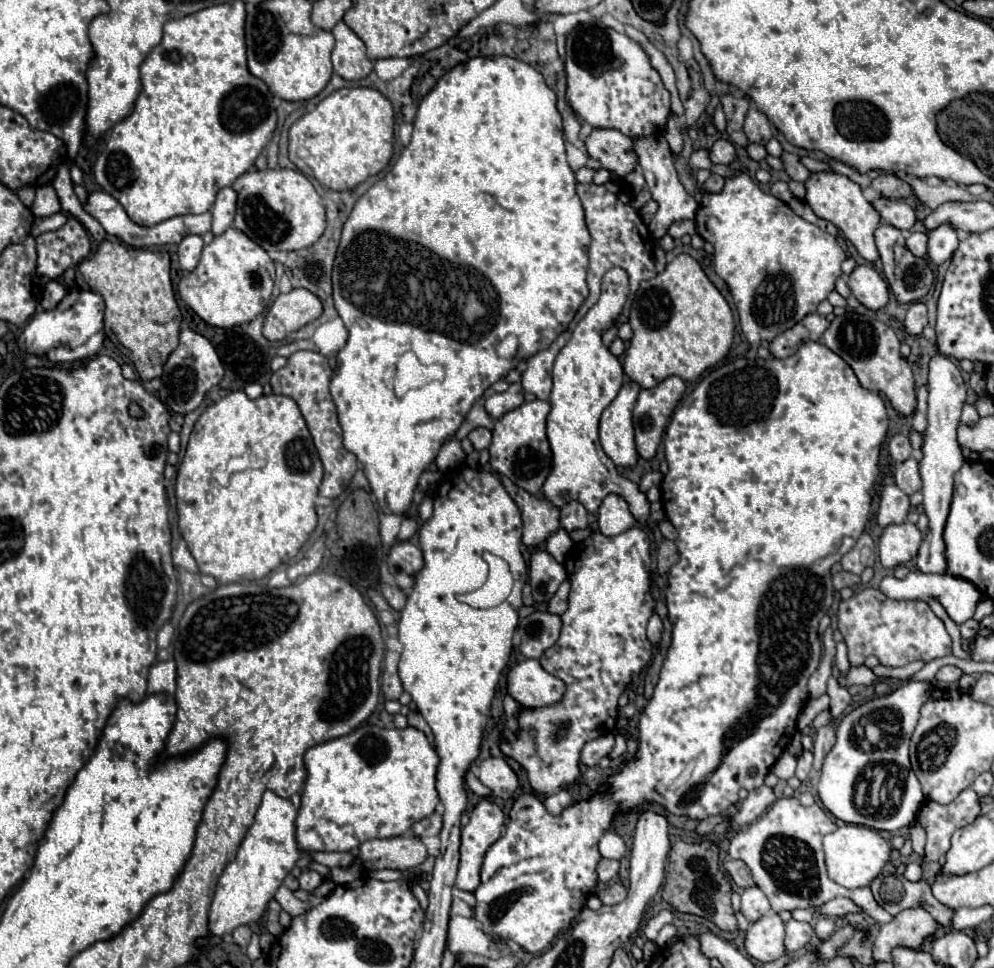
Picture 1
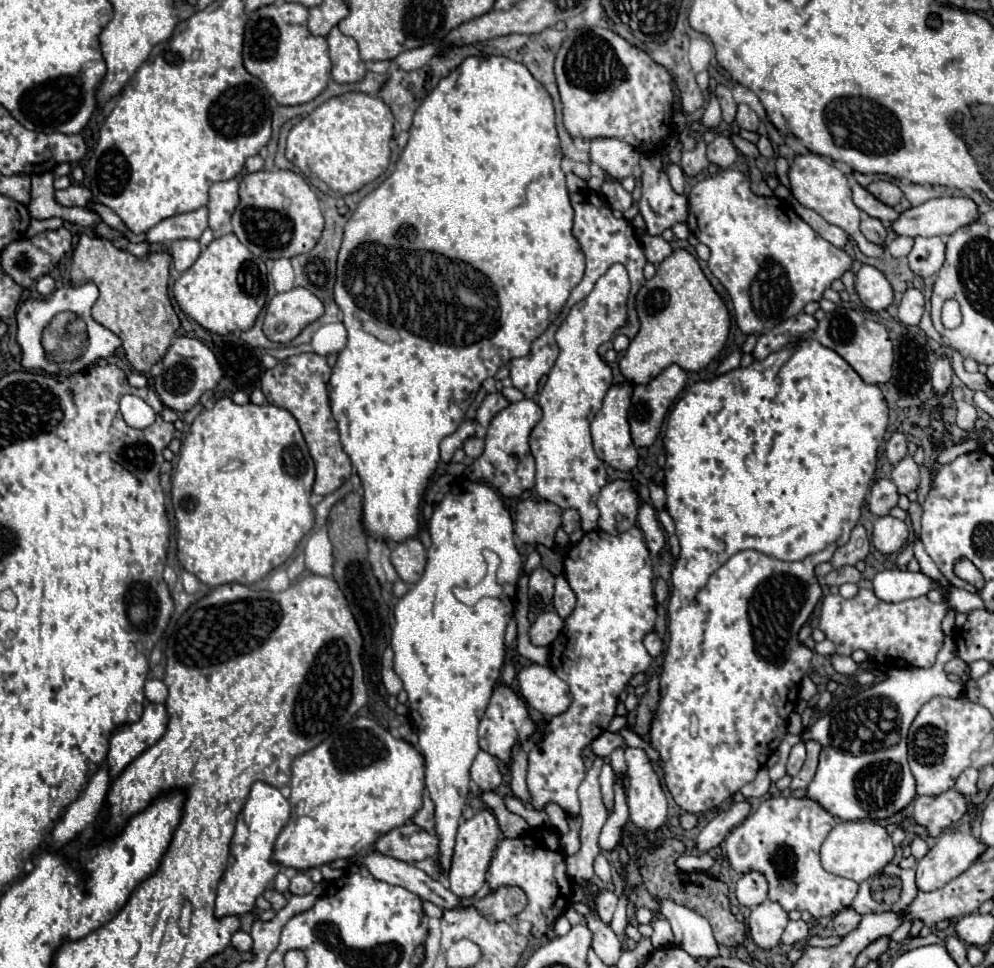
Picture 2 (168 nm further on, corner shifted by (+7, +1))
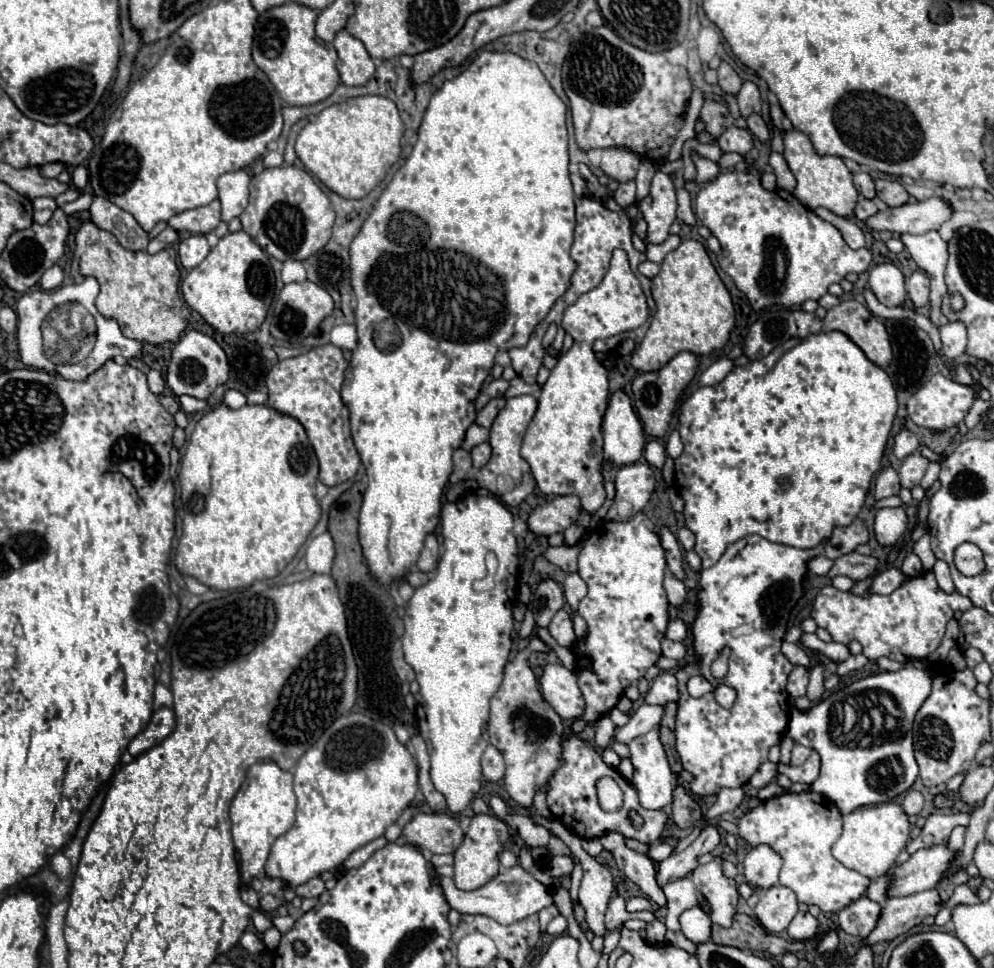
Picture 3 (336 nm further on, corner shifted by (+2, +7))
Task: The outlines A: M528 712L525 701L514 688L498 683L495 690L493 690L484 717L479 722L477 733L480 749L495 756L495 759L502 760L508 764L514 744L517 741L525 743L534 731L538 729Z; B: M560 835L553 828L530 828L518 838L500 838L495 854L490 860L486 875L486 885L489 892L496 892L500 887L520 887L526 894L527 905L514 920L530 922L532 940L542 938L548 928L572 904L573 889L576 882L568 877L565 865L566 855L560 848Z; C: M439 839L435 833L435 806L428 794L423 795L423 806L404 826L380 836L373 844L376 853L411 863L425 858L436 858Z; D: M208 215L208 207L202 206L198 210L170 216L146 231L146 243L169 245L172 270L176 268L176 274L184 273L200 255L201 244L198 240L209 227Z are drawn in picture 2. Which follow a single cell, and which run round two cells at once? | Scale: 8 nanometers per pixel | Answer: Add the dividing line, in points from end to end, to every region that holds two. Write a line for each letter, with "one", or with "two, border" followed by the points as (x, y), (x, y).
A: one
B: one
C: two, border (410, 821), (424, 830), (434, 833)
D: two, border (197, 240), (192, 238), (175, 239), (168, 244)

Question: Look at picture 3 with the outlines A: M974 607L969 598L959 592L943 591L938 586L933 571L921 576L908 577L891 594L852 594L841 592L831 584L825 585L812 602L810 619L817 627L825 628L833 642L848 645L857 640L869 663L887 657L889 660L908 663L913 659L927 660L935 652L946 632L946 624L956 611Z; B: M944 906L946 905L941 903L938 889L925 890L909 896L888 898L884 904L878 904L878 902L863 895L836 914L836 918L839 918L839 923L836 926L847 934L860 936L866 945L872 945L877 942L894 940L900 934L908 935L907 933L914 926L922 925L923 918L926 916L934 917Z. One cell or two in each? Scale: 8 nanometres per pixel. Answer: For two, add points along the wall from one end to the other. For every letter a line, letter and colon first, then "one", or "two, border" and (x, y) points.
A: one
B: two, border (882, 904), (877, 923), (866, 939)

